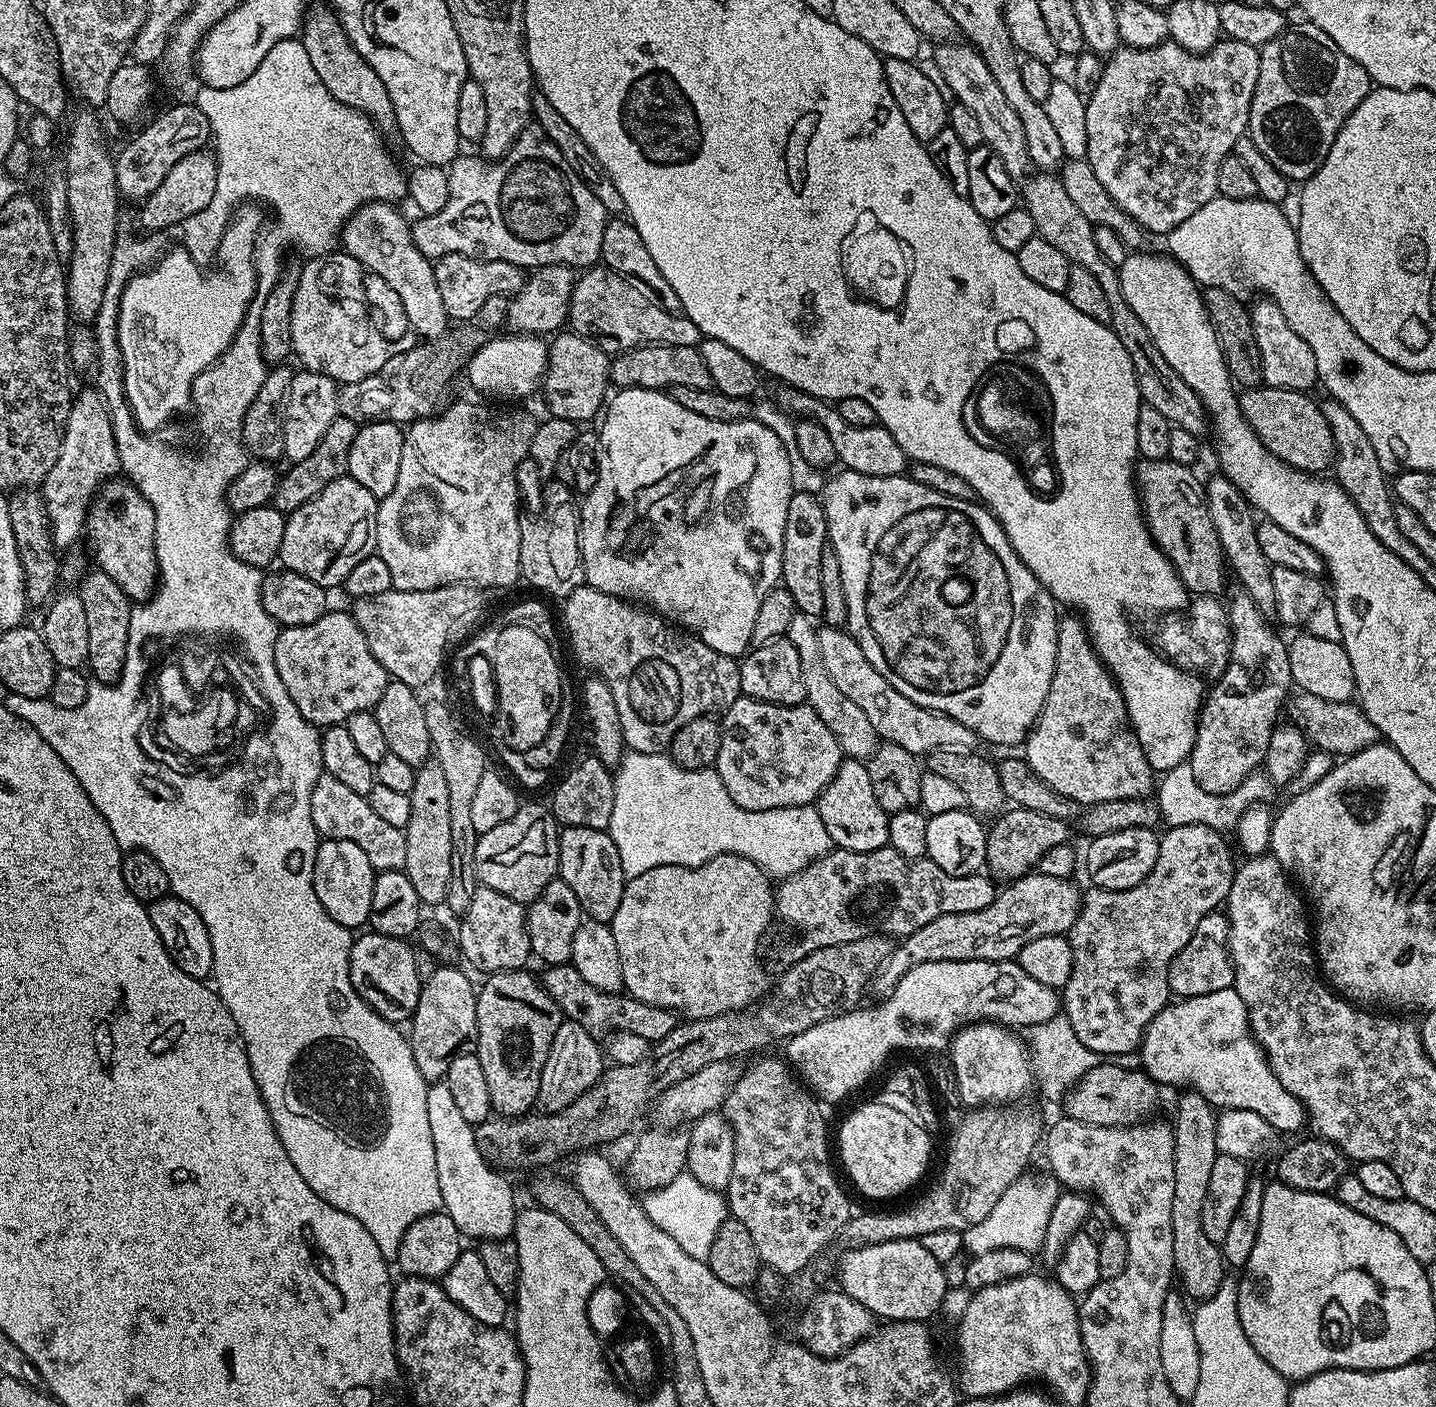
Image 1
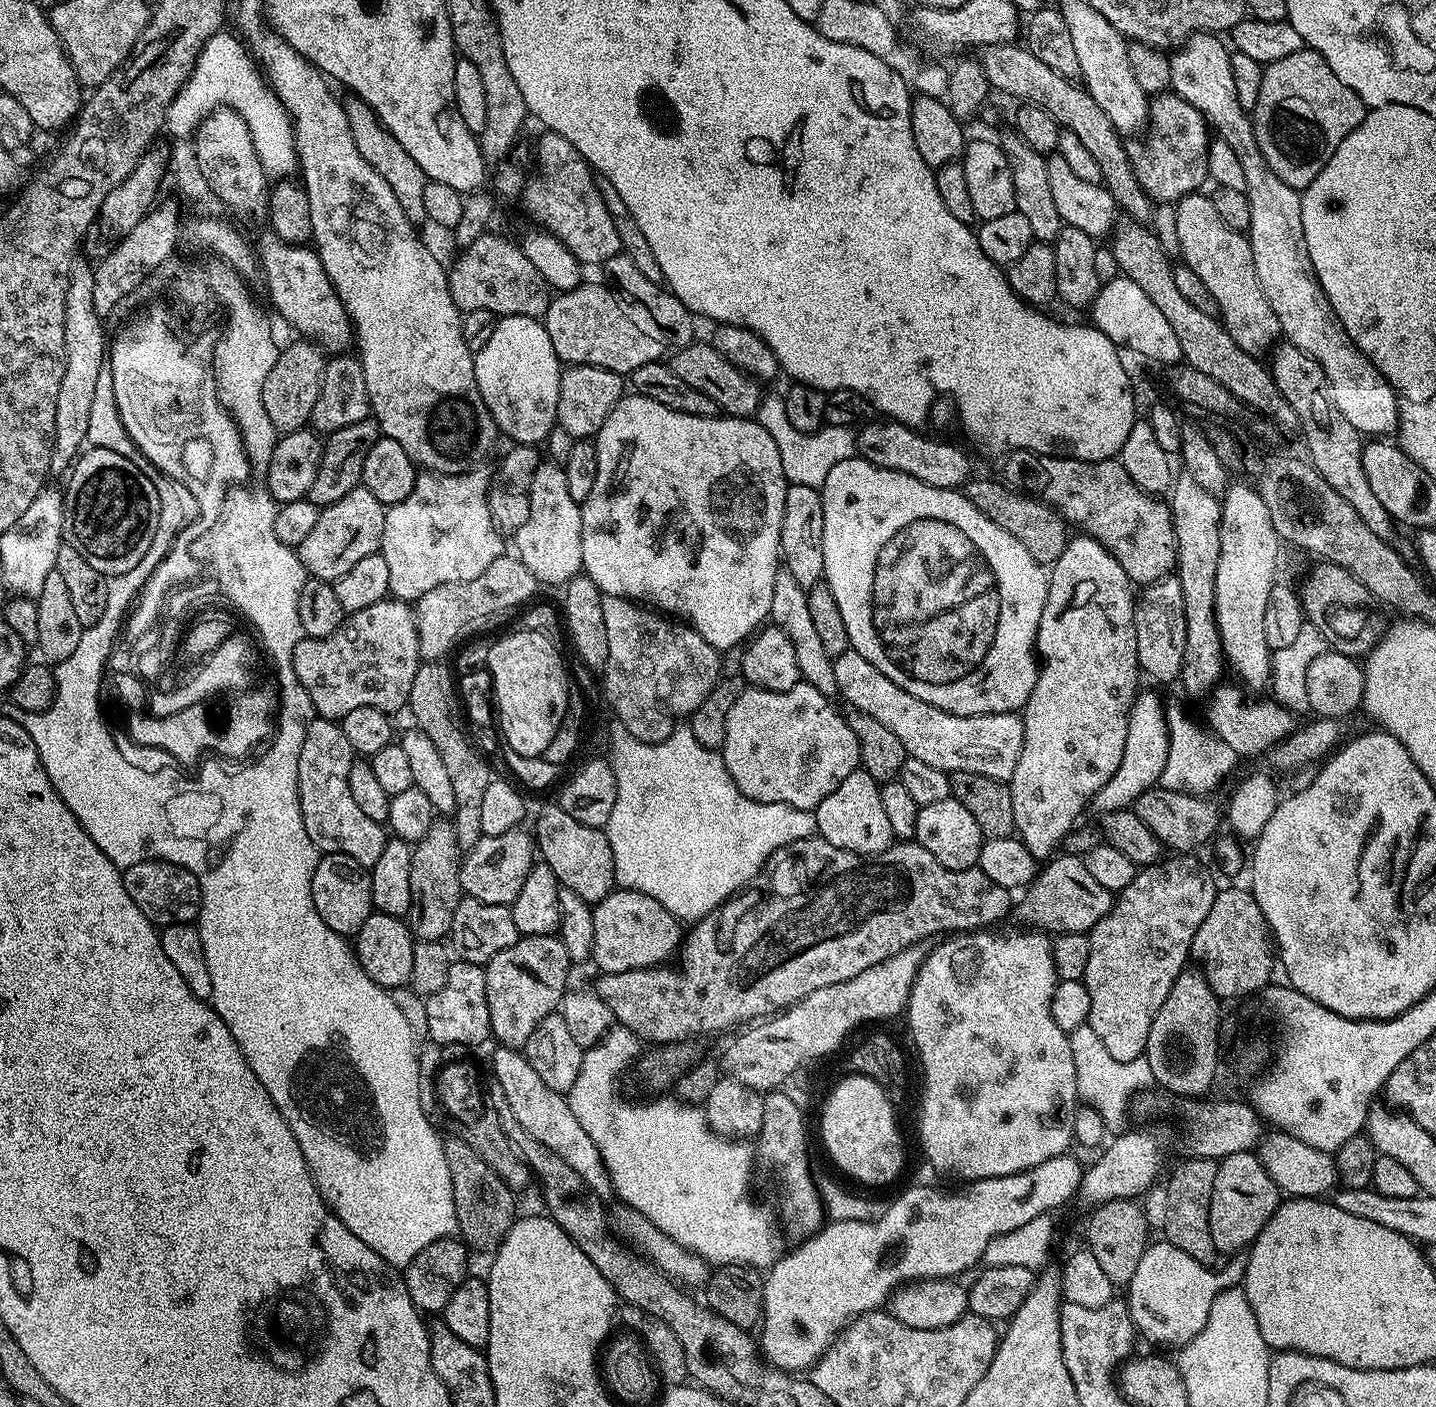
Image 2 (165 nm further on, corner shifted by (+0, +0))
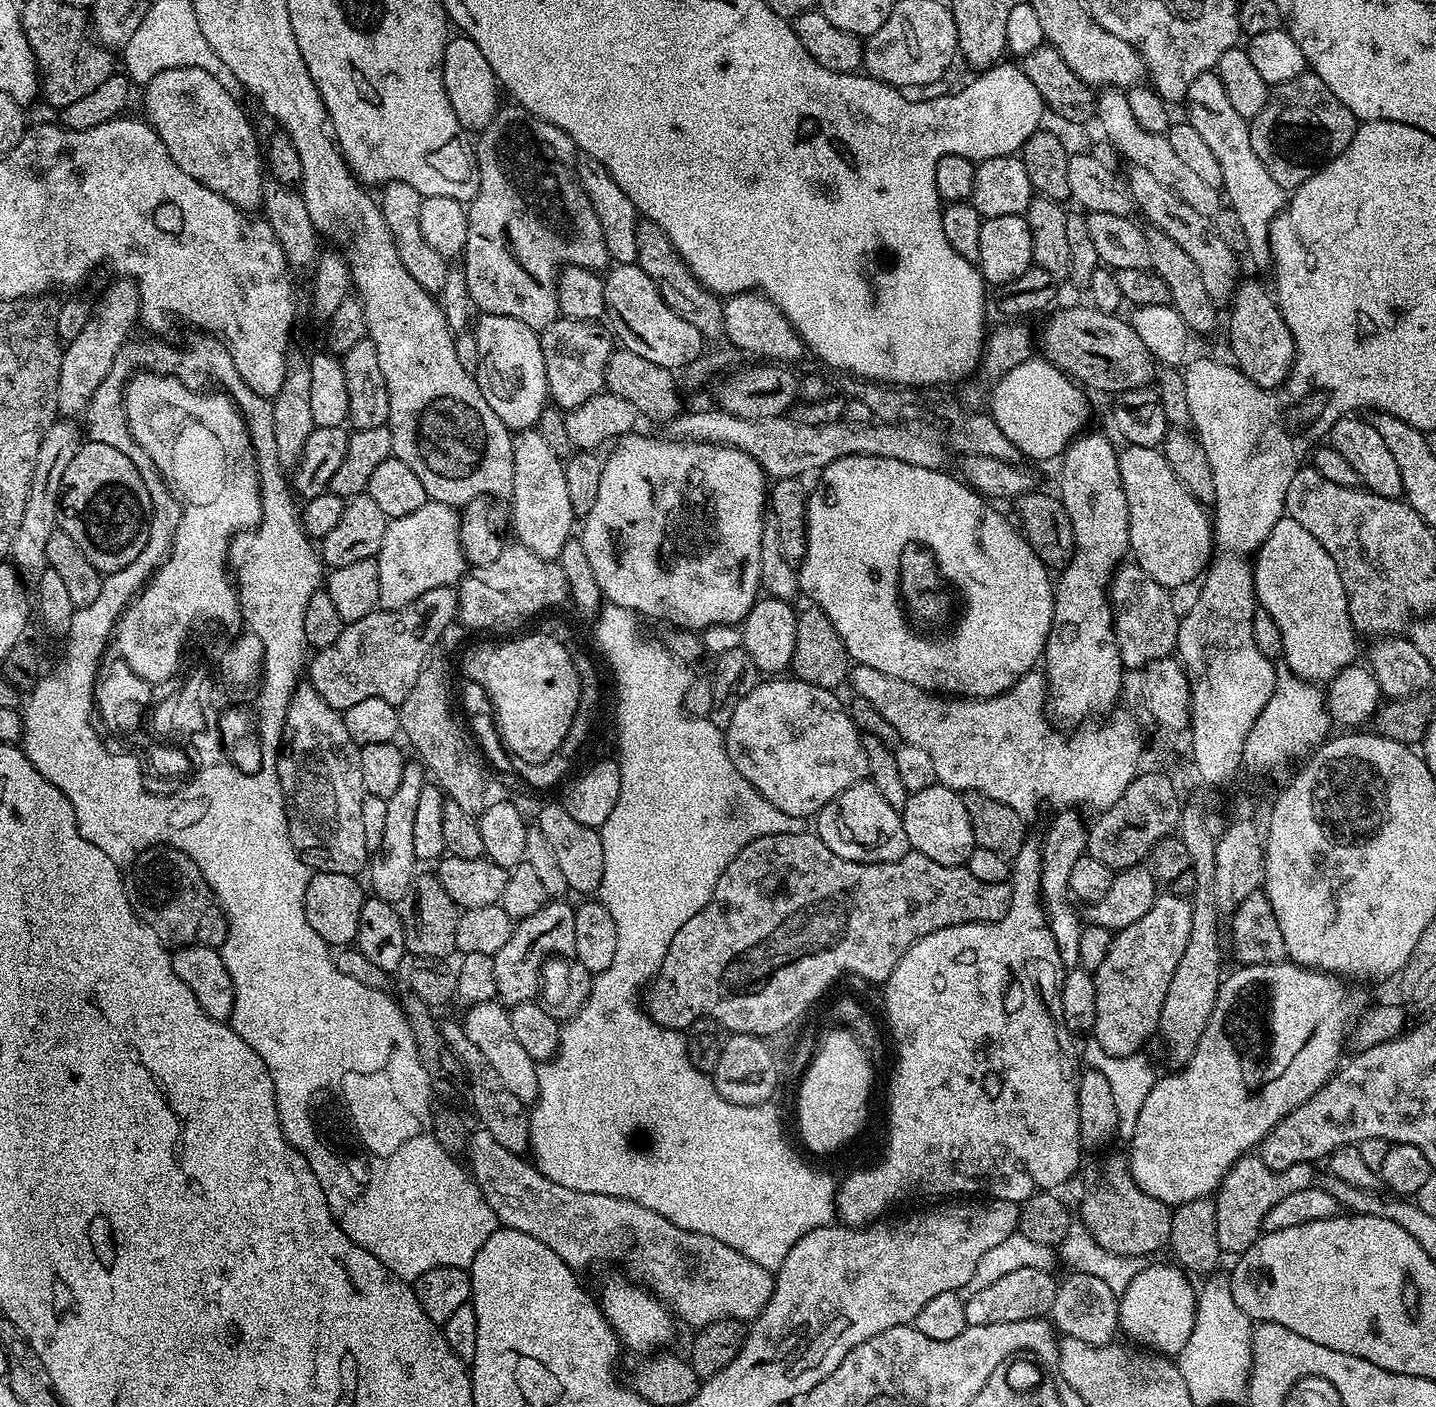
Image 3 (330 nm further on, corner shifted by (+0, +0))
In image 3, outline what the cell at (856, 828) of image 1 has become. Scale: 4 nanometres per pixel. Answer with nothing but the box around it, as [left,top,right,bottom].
[814,778,910,864]

